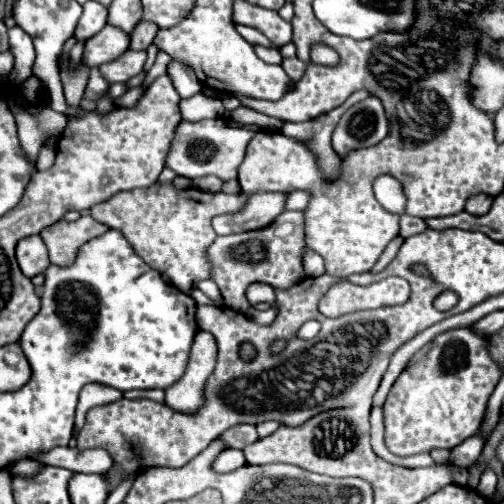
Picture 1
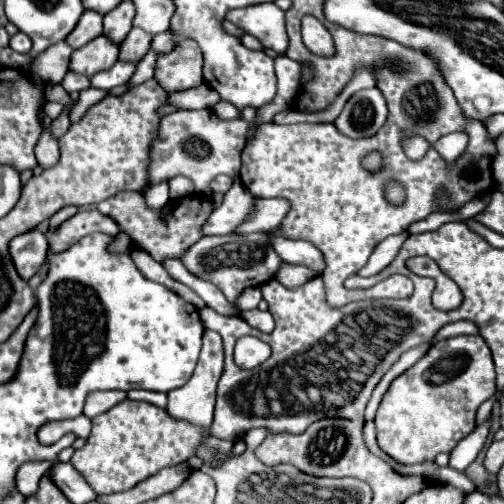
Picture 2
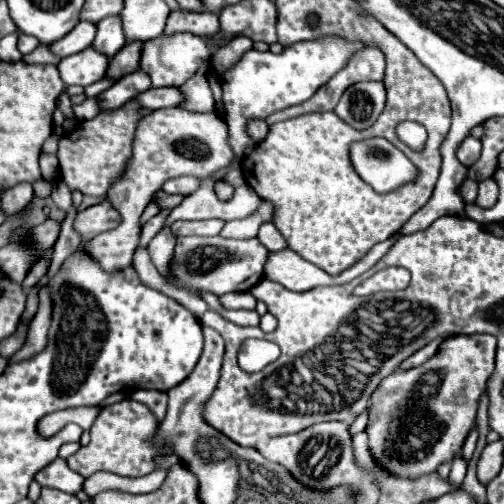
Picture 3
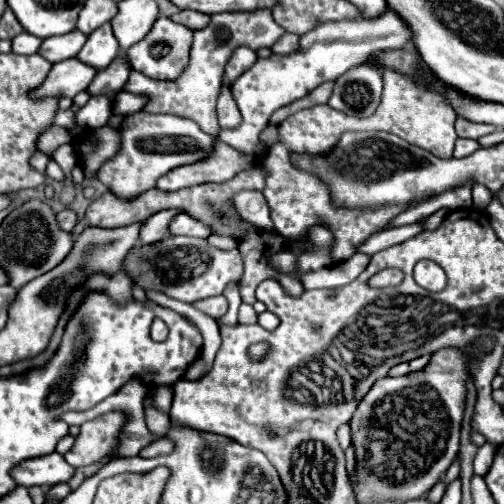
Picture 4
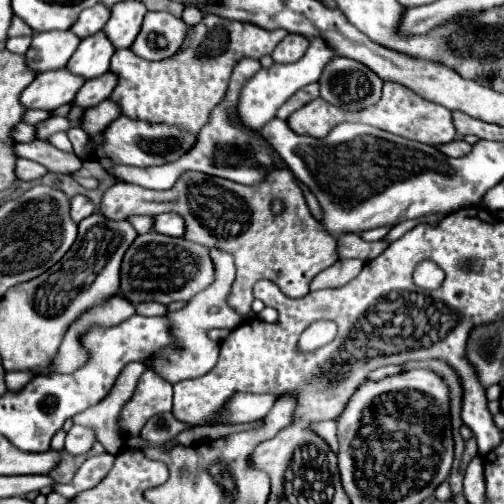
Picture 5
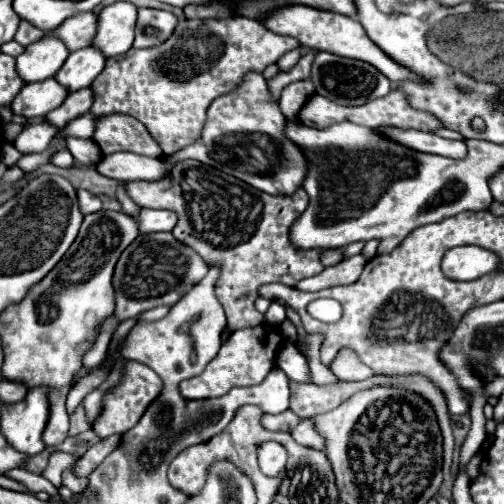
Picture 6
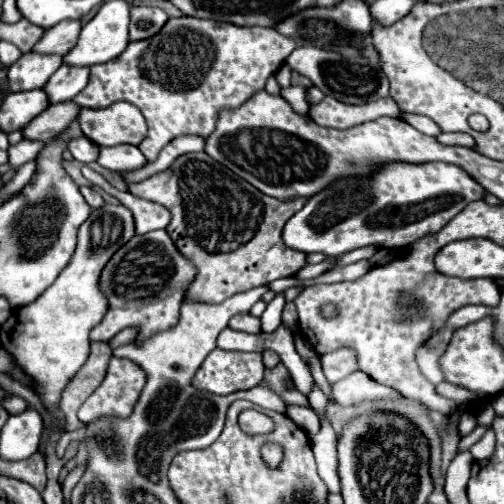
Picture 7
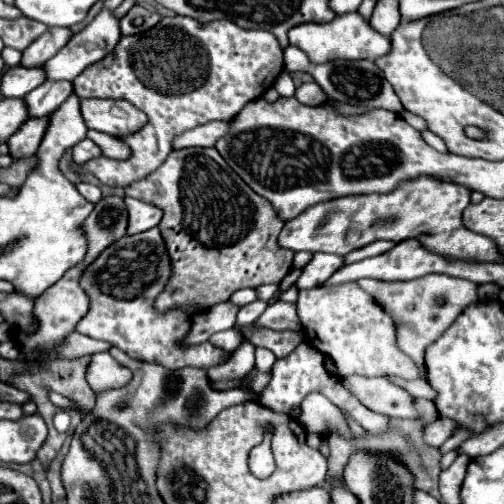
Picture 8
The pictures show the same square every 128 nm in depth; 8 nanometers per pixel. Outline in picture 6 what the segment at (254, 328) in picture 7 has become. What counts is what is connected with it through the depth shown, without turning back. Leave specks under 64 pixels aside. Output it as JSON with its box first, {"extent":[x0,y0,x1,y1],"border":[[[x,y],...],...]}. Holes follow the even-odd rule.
{"extent":[124,160,324,332],"border":[[[196,160],[178,162],[172,172],[158,182],[128,182],[124,188],[142,208],[176,212],[178,224],[172,232],[176,240],[200,252],[208,264],[222,264],[216,298],[224,306],[232,332],[262,324],[262,316],[254,308],[258,286],[280,282],[294,288],[296,282],[324,270],[320,264],[322,252],[302,250],[290,242],[290,228],[308,206],[304,188],[298,188],[290,196],[272,196]]]}

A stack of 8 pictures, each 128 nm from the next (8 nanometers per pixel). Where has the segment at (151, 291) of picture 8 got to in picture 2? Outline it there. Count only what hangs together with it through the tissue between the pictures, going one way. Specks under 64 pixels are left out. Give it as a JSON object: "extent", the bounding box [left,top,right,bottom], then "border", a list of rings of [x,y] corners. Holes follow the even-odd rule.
{"extent":[182,232,284,306],"border":[[[252,232],[252,234],[228,234],[228,236],[204,236],[182,256],[182,262],[198,278],[216,284],[228,298],[228,302],[236,306],[236,298],[244,288],[260,286],[272,280],[284,260],[272,248],[266,232]],[[234,262],[242,262],[242,266],[236,266]]]}

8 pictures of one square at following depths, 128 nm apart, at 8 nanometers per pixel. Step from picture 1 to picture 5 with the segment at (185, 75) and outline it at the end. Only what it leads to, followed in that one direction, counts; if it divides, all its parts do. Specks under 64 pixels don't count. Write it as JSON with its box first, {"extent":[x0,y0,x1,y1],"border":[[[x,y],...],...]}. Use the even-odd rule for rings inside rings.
{"extent":[132,12,188,60],"border":[[[148,12],[132,52],[144,60],[166,60],[180,50],[188,26],[168,12]]]}

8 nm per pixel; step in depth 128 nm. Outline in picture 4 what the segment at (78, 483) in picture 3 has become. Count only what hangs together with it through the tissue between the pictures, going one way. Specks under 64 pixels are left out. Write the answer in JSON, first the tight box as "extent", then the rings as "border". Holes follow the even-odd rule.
{"extent":[14,452,74,488],"border":[[[52,452],[42,458],[24,460],[14,472],[14,480],[26,488],[32,486],[56,486],[60,482],[68,482],[74,476],[74,468],[60,456]]]}

